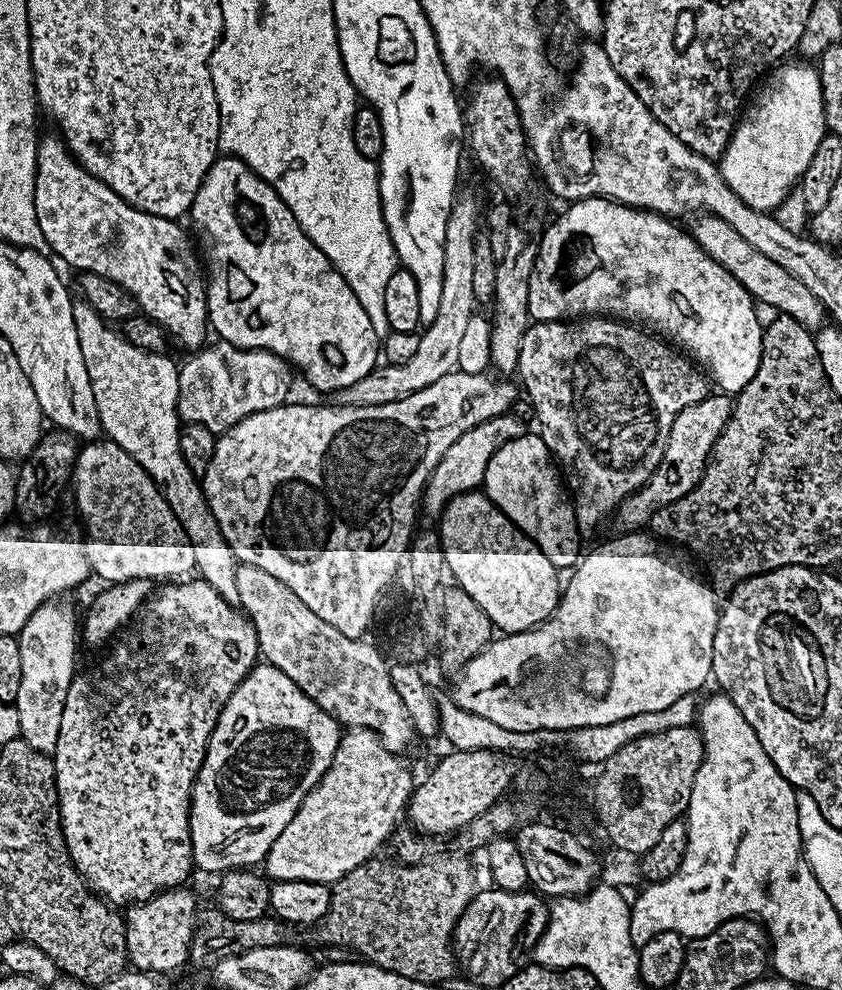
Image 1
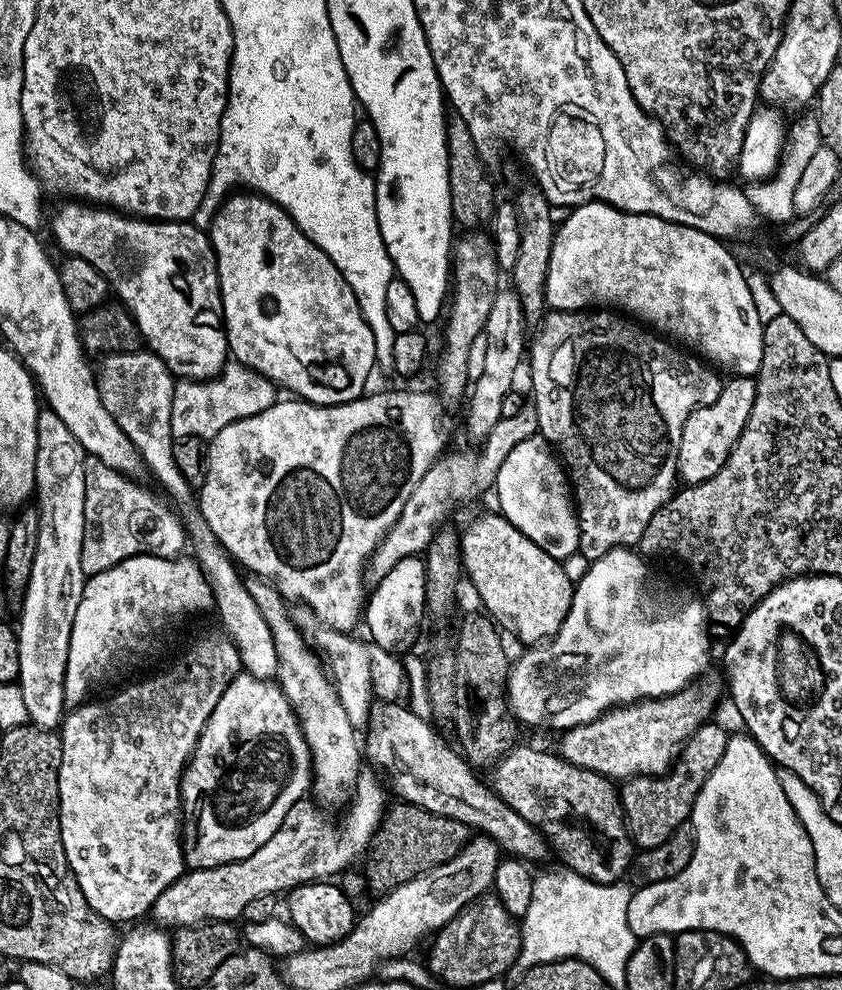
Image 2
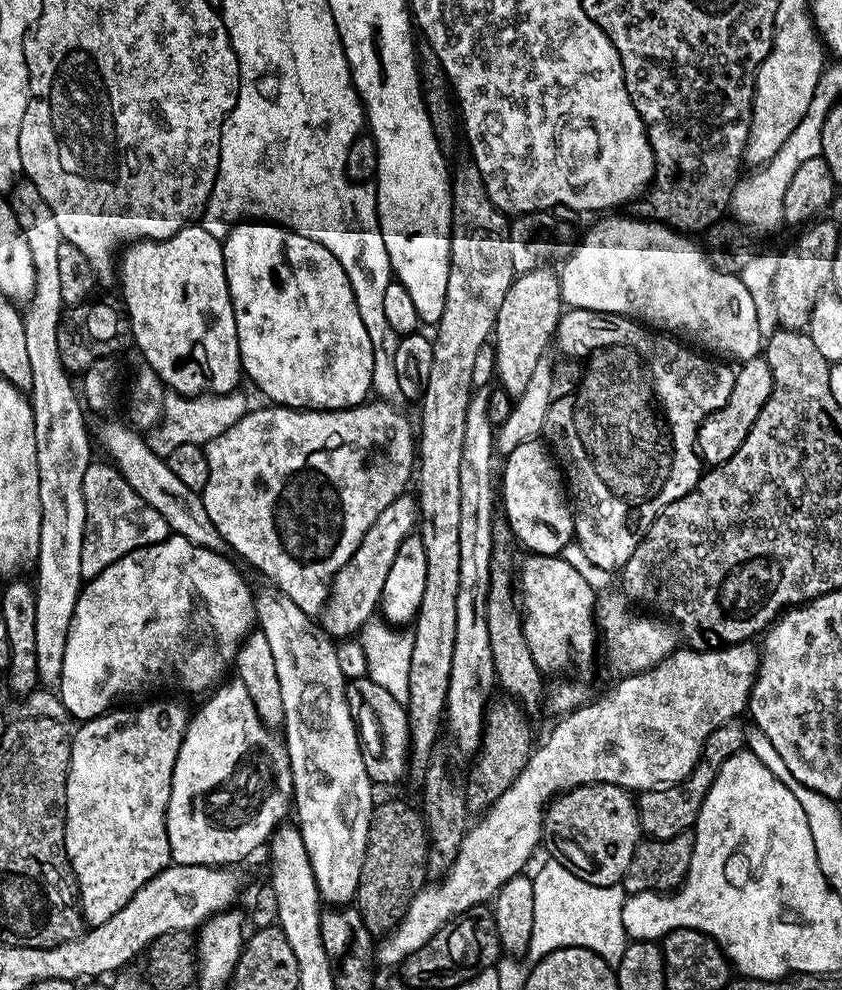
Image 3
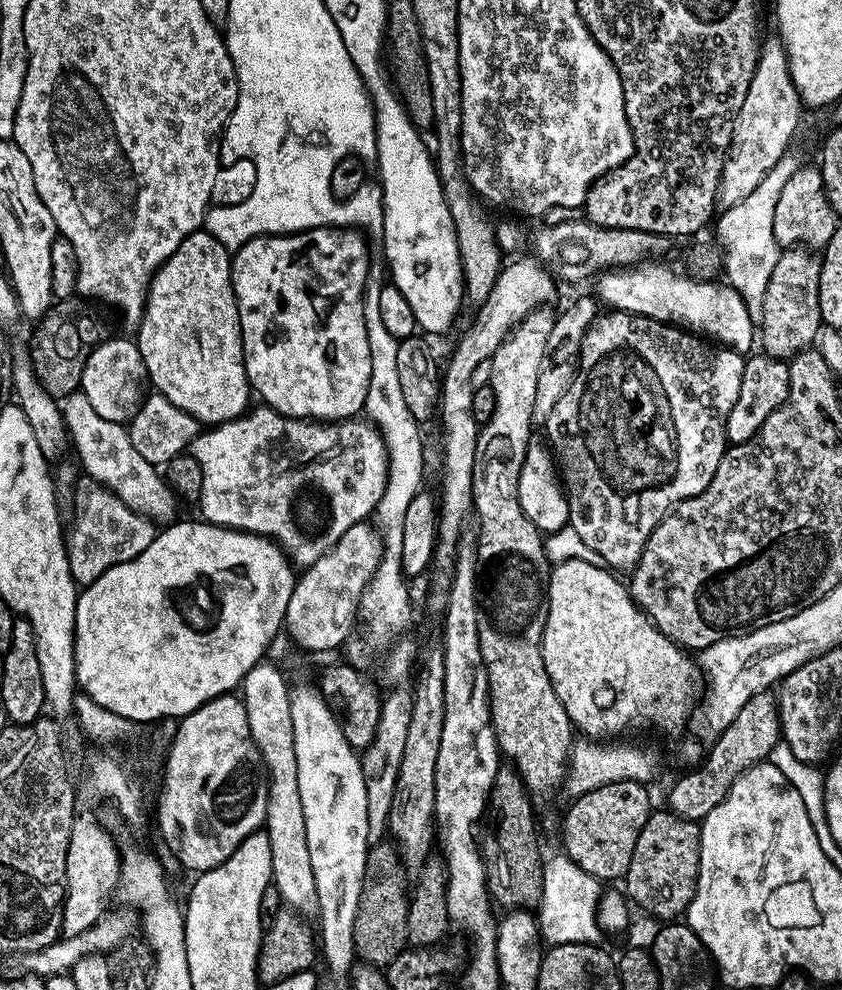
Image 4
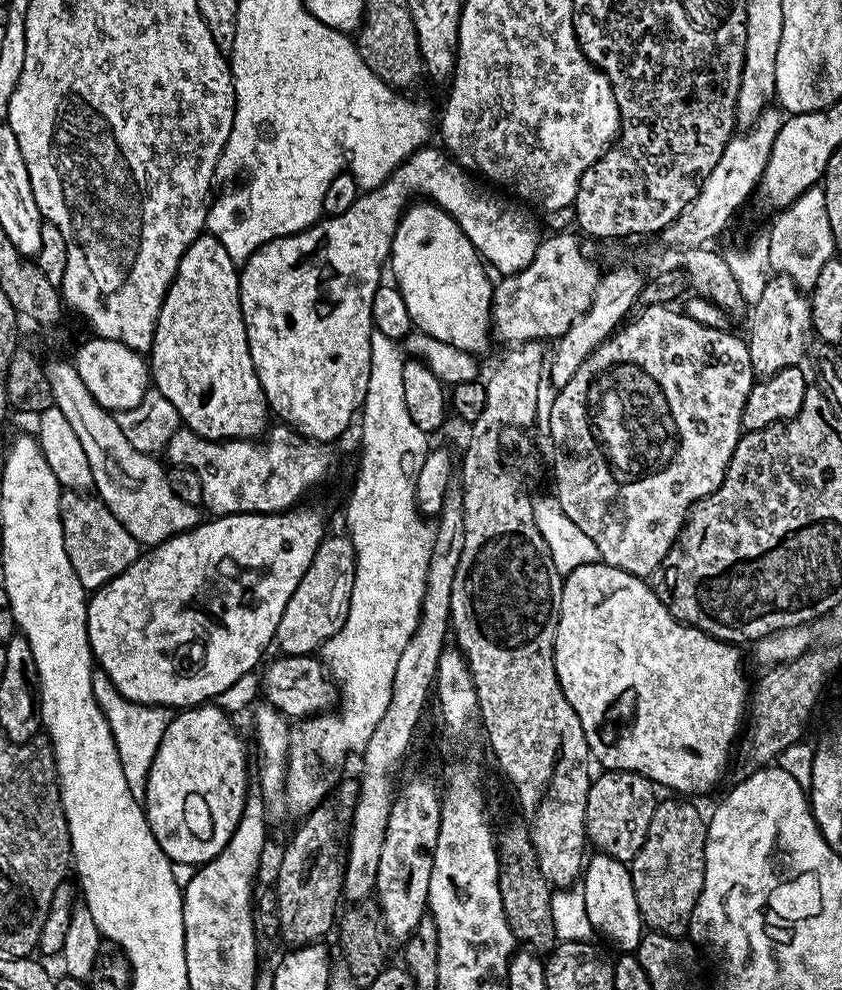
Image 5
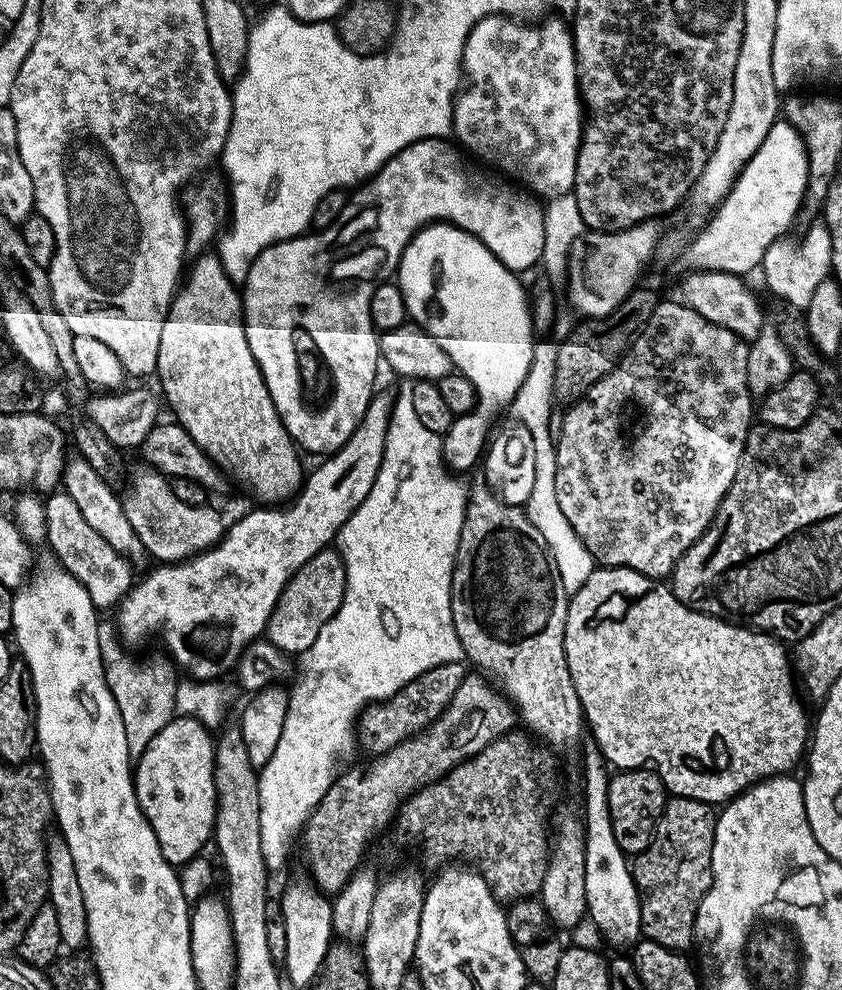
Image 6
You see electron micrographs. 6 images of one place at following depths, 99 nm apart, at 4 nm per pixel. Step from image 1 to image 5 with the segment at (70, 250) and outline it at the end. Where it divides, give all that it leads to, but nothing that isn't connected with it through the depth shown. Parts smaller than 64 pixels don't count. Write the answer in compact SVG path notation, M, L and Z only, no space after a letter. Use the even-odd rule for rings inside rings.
M201 234L182 254L182 262L158 314L150 353L150 380L155 391L170 398L170 406L178 410L183 427L207 440L256 440L269 427L268 400L250 358L248 331L240 309L238 264L226 254L226 246L218 238Z

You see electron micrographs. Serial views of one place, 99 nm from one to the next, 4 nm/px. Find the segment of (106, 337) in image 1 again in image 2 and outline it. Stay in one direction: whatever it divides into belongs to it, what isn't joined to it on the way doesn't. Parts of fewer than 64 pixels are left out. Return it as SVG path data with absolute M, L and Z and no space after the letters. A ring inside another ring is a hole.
M141 350L138 352L114 352L103 357L104 360L95 369L98 394L102 398L102 406L110 410L110 418L122 426L126 438L134 442L140 459L146 468L149 468L158 479L164 483L164 488L176 500L193 499L194 490L182 478L182 470L174 462L174 450L172 449L173 434L170 430L170 402L172 401L172 385L174 377L164 363L153 352ZM203 522L197 524L197 528L189 527L186 532L187 539L190 541L190 552L196 563L203 568L205 576L208 577L208 585L212 588L214 612L220 615L220 620L224 623L225 628L223 631L228 639L234 642L234 646L238 650L241 669L251 676L272 680L280 671L278 654L274 646L274 634L270 630L262 610L258 610L254 598L250 598L244 585L245 577L228 552L218 542L214 530L210 530Z

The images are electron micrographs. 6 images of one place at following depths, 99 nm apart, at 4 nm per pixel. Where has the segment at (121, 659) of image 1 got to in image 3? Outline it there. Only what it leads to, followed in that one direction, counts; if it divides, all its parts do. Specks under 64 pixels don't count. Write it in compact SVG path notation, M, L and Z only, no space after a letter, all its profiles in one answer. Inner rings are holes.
M152 700L149 704L138 705L137 708L124 707L128 706L120 706L115 710L109 710L102 713L98 718L83 721L83 723L77 727L80 729L78 729L77 732L73 731L71 733L72 749L70 750L70 770L68 771L68 777L66 778L66 826L64 827L64 837L66 838L66 854L68 855L68 861L72 863L72 873L76 875L76 887L80 894L80 910L84 917L84 923L88 926L106 922L106 918L114 918L114 914L118 914L118 910L122 910L122 906L126 906L126 902L130 902L130 898L134 898L134 894L138 894L138 890L142 890L142 886L146 886L146 882L150 882L150 878L154 878L163 870L163 868L167 868L169 864L173 863L170 842L168 841L168 835L166 834L166 810L168 809L168 803L170 802L170 786L172 785L172 775L174 774L174 762L178 758L178 750L182 746L184 735L188 729L190 712L189 709L184 709L176 700Z

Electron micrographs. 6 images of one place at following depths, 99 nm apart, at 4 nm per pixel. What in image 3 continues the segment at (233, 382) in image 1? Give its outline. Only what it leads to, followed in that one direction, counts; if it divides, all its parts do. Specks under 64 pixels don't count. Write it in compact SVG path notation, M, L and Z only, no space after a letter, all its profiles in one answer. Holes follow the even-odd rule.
M171 390L164 393L164 405L160 415L160 423L147 433L146 439L154 454L167 458L170 450L177 446L199 444L207 446L214 438L226 434L230 426L234 426L250 410L248 400L243 391L228 392L224 396L201 394L199 396L183 396Z

